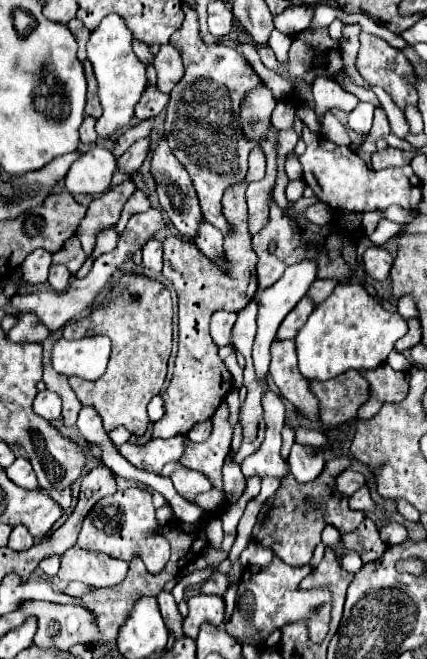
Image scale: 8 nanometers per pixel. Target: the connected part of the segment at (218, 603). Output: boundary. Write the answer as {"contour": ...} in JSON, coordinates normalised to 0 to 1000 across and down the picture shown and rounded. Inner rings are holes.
{"contour":[[[457,903],[438,912],[443,933],[429,942],[429,958],[438,967],[457,970],[471,945],[522,948],[527,942],[527,912],[508,903]]]}

